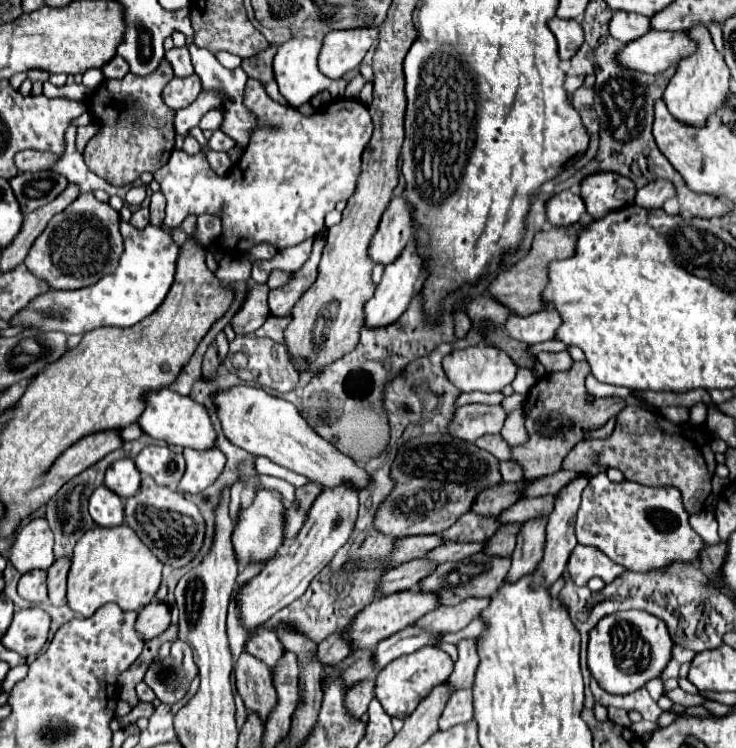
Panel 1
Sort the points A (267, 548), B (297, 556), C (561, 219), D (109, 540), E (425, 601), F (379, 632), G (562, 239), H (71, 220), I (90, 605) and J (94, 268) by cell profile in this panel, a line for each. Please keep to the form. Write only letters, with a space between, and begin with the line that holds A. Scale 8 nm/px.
A
B
C
D I
E F
G
H J

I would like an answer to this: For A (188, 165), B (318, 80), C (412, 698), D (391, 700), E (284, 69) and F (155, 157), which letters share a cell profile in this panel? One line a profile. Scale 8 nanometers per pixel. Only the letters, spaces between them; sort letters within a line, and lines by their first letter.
A
B E
C D
F

